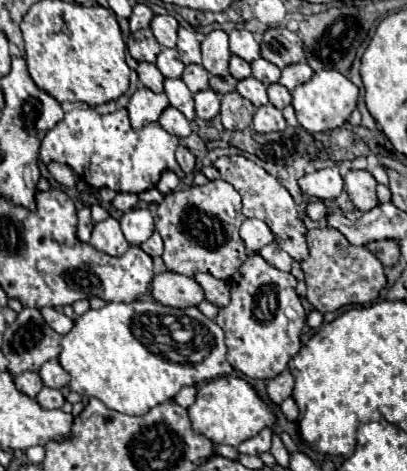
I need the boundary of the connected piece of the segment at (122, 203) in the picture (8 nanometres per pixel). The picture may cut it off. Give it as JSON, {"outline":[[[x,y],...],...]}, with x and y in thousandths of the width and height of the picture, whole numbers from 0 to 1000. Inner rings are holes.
{"outline":[[[292,408],[292,412],[278,420],[273,433],[278,433],[287,446],[312,450],[312,446],[322,446],[327,437],[337,437],[337,429],[342,429],[337,412],[302,412],[302,408]]]}

